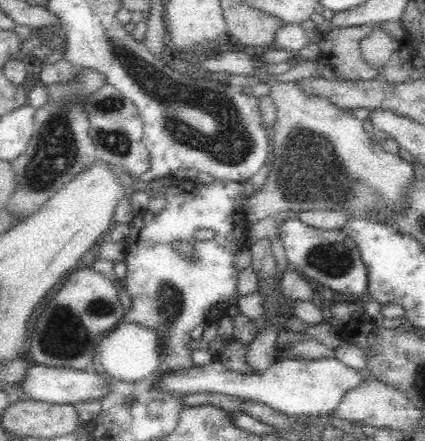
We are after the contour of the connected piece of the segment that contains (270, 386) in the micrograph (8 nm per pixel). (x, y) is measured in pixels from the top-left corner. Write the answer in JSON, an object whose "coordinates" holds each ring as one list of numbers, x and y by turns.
{"coordinates":[[280,360,266,374,242,374,226,370,220,362,206,366,178,368,158,380,156,388,170,396,194,396,194,394,222,394,240,402,254,402,282,412,288,418,332,418,338,404,352,390,358,390,366,378,344,366,340,360]]}

